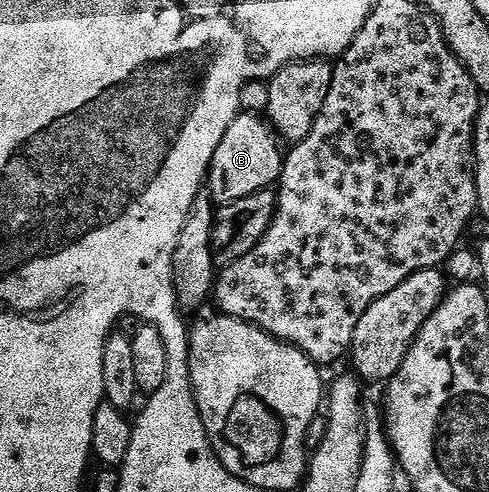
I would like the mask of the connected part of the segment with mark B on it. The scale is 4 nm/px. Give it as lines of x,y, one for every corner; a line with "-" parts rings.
244,112
238,114
235,121
227,128
227,132
223,132
223,140
219,140
219,148
215,148
215,156
209,165
207,192
214,203
238,202
255,192
270,189
281,176
283,149
281,150
280,145
282,146
282,143
273,133
273,127
264,117

